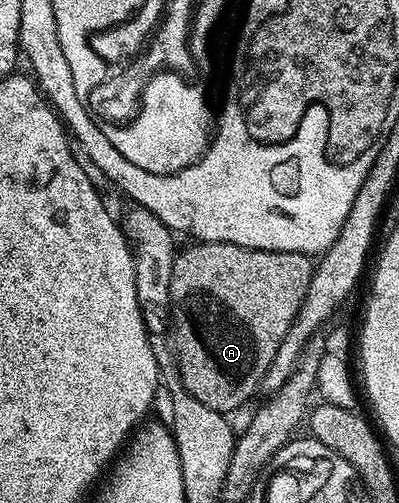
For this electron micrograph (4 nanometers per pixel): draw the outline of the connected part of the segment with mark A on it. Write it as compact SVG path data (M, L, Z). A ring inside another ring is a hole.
M197 241L189 250L181 249L175 255L170 279L170 337L181 378L194 397L228 416L259 391L266 368L270 368L270 360L274 360L274 352L282 344L282 336L290 332L290 324L294 324L294 316L302 308L313 269L313 259L306 254L242 248L229 242Z

